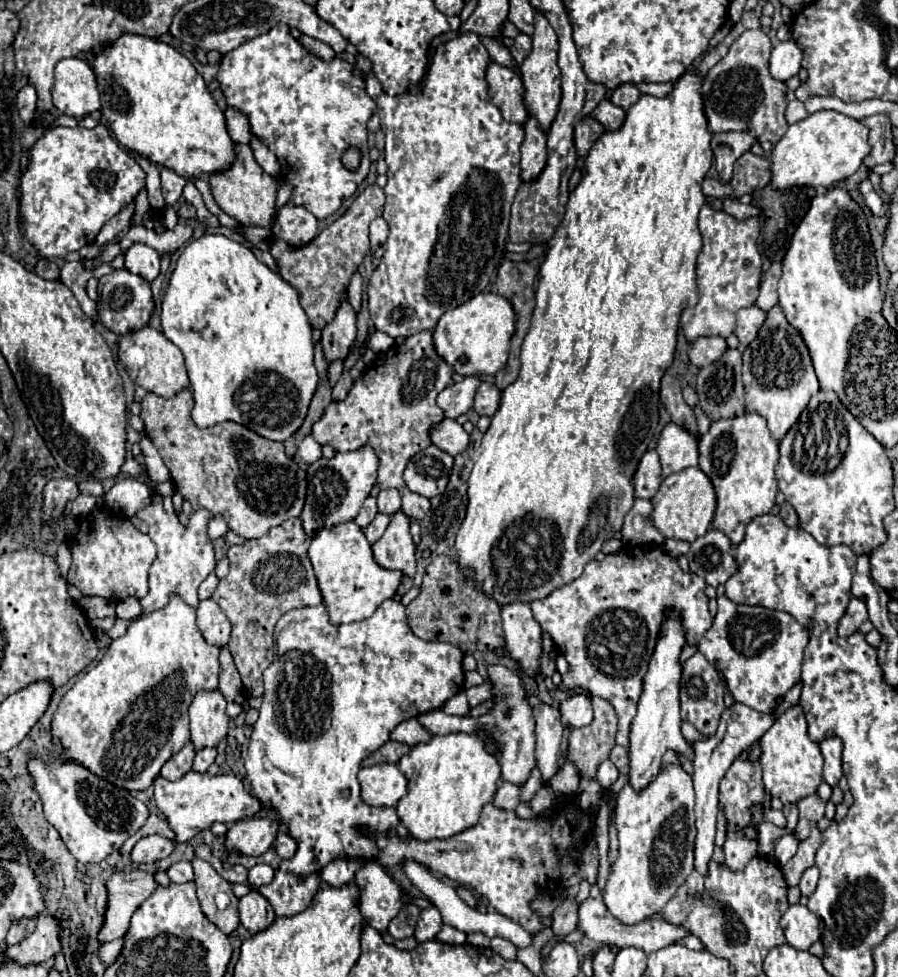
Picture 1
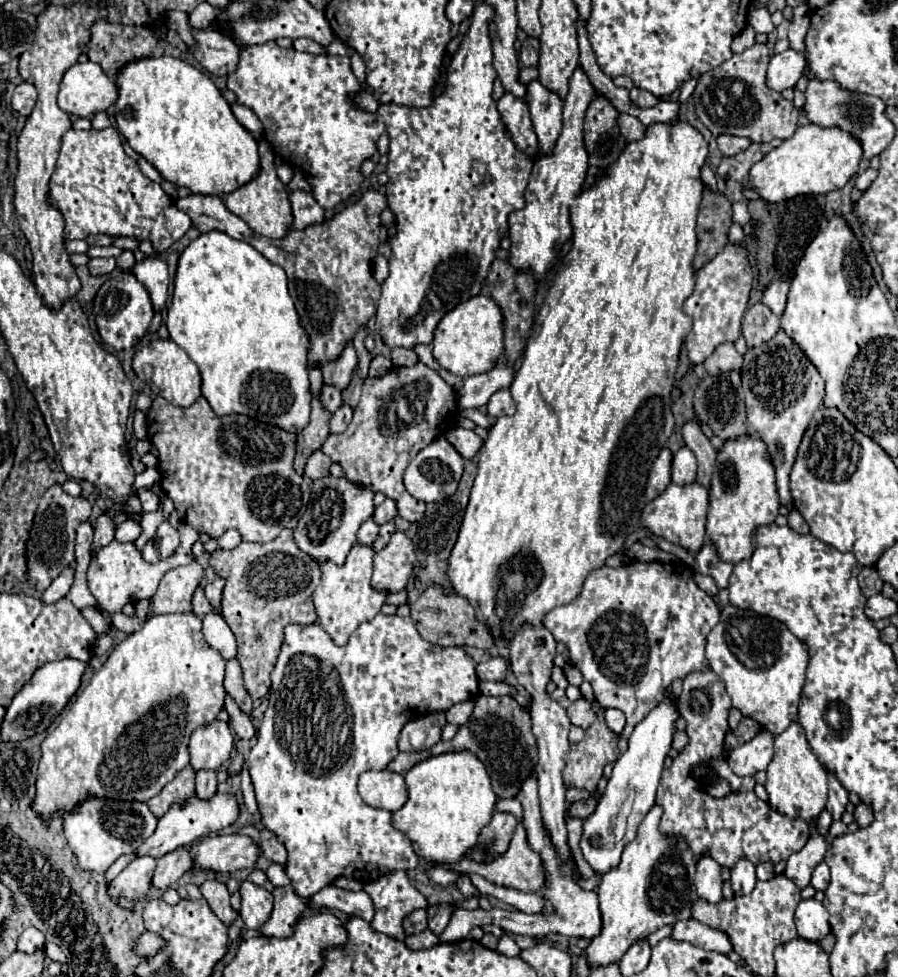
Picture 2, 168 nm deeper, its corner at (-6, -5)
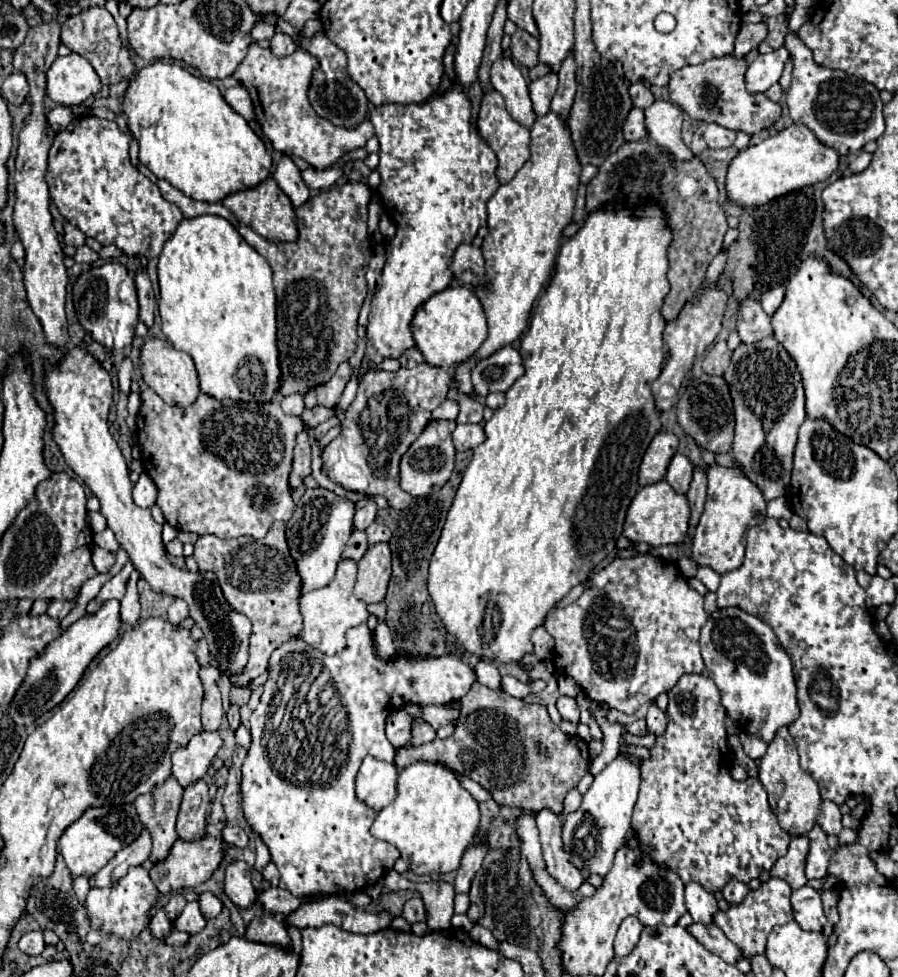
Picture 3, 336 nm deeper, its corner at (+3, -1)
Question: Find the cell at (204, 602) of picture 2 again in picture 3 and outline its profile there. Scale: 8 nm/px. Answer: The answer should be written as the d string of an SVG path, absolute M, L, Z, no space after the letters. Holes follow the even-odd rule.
M175 600L169 610L167 610L167 620L173 622L173 624L179 624L183 618L187 618L189 610L187 610L187 604L183 600Z

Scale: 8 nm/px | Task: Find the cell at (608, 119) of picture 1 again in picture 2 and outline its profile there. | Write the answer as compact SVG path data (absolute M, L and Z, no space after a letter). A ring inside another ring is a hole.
M620 114L618 126L620 126L620 134L626 142L634 142L634 140L640 140L644 136L644 124L630 114Z

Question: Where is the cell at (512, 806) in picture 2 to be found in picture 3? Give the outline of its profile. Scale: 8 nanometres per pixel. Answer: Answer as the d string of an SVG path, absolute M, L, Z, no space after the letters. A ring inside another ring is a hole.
M459 776L459 782L461 782L461 786L463 786L477 802L483 802L483 800L489 800L489 798L491 798L491 794L489 794L485 788L481 788L477 782L473 782L471 778Z

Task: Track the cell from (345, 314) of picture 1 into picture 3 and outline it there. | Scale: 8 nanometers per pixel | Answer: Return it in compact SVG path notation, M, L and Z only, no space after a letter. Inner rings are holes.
M349 362L341 364L341 368L335 372L333 380L329 380L329 384L323 384L321 388L313 388L313 392L305 394L305 408L313 408L313 406L325 406L325 408L335 408L339 404L339 398L343 394L345 384L351 378L351 366Z

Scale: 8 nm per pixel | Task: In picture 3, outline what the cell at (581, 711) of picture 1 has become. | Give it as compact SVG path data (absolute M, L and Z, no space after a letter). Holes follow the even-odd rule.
M559 696L557 700L557 710L561 714L563 720L569 720L573 724L579 722L579 706L575 702L575 698L569 698L569 696Z

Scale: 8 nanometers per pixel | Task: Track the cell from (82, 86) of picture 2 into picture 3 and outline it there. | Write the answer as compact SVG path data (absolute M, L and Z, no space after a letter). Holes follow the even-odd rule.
M79 54L59 56L47 70L47 96L63 106L75 106L101 90L93 66Z

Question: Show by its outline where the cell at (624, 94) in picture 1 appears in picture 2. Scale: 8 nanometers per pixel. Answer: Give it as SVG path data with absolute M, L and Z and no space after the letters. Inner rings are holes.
M632 88L630 90L630 100L632 104L636 104L638 108L652 108L658 104L658 98L646 90L640 90L640 88Z

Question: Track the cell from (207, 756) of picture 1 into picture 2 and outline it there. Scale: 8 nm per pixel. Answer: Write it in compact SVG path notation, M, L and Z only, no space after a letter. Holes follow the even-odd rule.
M198 770L196 772L196 794L210 798L216 792L216 770Z

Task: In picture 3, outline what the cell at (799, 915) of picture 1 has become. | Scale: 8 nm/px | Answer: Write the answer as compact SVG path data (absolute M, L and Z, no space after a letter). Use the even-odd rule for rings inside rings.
M803 886L791 894L791 904L795 910L795 920L801 928L805 930L817 930L821 932L827 924L823 906L821 906L821 896L815 888Z

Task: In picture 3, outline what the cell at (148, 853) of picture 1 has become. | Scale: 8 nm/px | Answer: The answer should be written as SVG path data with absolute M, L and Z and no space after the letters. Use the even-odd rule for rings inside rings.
M135 866L129 870L127 876L111 884L111 888L93 888L87 896L85 908L89 914L91 928L113 934L123 940L133 940L141 934L141 930L147 926L149 920L149 910L155 906L159 900L159 890L149 878L149 870L145 866Z

